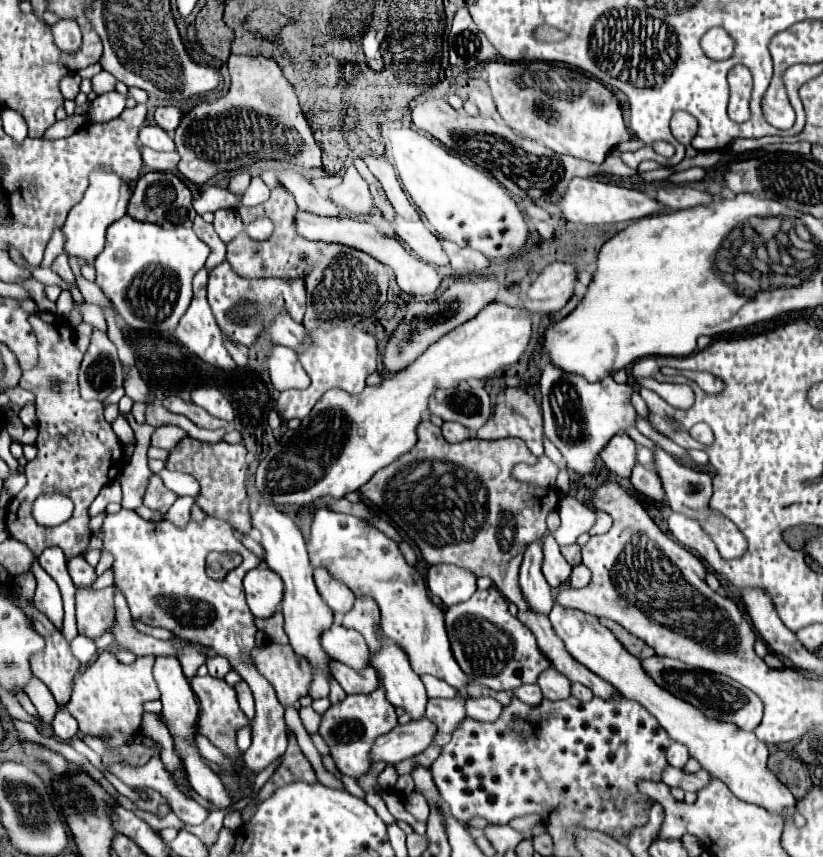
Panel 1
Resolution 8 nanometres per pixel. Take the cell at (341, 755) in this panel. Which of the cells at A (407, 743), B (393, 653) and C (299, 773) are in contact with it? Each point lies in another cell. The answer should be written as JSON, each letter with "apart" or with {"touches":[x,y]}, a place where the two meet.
{"A":{"touches":[374,741]},"B":{"touches":[386,695]},"C":"apart"}

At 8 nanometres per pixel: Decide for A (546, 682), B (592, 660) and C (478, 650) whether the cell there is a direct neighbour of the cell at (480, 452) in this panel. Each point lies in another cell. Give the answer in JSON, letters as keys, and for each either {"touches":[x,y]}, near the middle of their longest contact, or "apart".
{"A":{"touches":[562,673]},"B":{"touches":[576,659]},"C":{"touches":[535,639]}}

